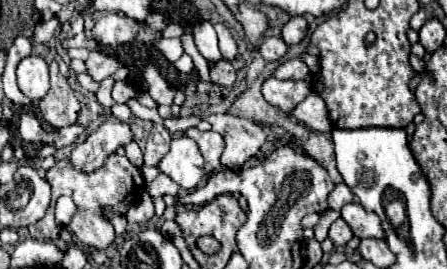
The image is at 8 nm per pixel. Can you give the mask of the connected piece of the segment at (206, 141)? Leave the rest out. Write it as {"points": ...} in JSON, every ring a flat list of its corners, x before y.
{"points":[[197,127,187,129,185,135,197,141,199,151,201,151,201,155,205,159,205,171,207,173,219,171,221,169,219,157,223,153,223,137,219,133,215,133,215,131,199,131]]}

